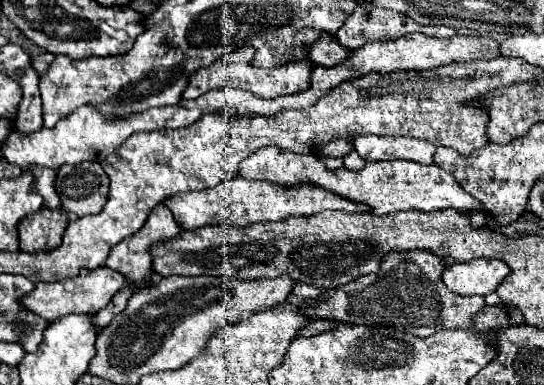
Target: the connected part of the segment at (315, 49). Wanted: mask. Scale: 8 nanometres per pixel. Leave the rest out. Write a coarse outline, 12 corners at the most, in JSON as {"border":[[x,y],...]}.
{"border":[[321,38],[311,46],[309,60],[321,66],[337,66],[349,50],[335,38]]}

